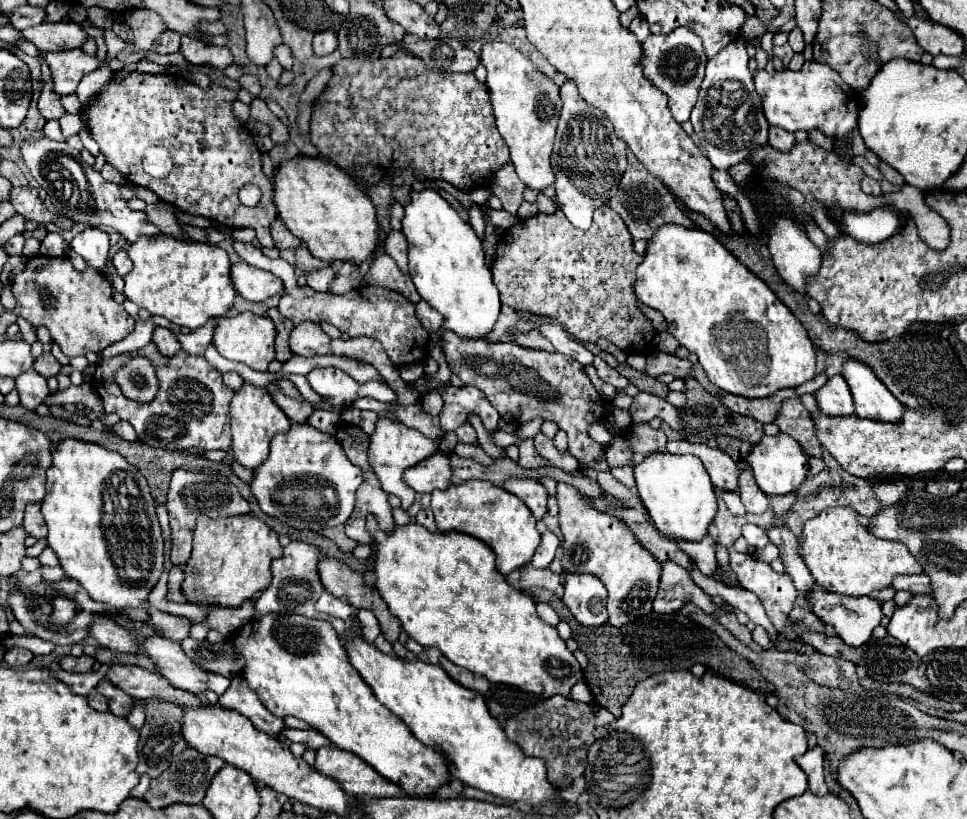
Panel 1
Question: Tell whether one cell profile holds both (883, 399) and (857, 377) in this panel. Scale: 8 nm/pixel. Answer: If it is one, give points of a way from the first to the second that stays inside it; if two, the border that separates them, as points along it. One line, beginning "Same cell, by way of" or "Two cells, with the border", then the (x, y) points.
Same cell, by way of (872, 388)

